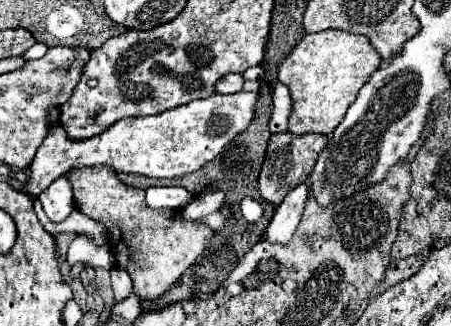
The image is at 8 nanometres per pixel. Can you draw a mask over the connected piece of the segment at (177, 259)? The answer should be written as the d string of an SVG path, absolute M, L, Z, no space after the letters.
M92 165L92 167L76 167L74 171L66 173L66 179L72 185L74 191L74 201L76 207L106 225L110 233L110 249L114 251L116 265L118 268L126 269L134 281L134 293L146 301L146 299L156 299L160 297L166 289L172 287L174 281L180 279L180 275L204 253L212 239L212 229L206 225L200 225L196 221L184 221L180 211L176 209L150 209L146 207L145 190L124 185L118 179L118 171L110 165Z

